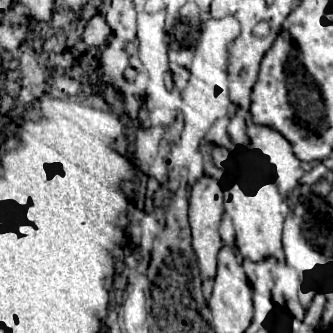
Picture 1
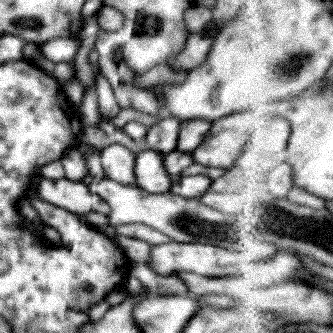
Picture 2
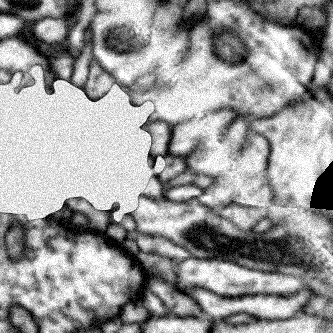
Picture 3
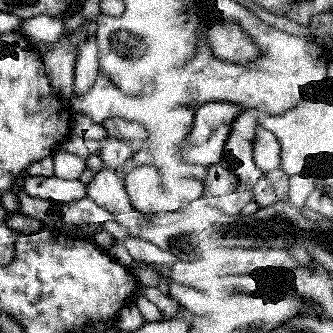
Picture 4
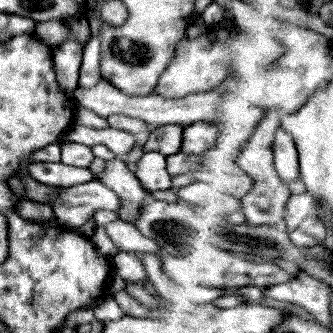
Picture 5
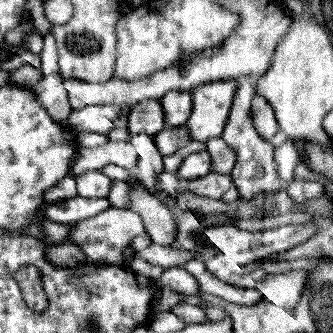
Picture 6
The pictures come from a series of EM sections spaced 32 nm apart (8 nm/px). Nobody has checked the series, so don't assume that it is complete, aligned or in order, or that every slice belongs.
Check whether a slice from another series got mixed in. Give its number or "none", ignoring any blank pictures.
1

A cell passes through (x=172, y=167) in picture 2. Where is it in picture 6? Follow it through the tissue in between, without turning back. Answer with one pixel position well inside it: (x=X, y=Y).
(x=170, y=140)

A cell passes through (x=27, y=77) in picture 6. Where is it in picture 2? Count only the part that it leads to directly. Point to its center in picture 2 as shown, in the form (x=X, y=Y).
(x=57, y=51)

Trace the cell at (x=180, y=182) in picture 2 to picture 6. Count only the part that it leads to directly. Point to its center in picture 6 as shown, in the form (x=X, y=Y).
(x=196, y=166)

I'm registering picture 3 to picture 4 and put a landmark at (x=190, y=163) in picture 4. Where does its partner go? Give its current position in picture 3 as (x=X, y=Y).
(x=197, y=171)

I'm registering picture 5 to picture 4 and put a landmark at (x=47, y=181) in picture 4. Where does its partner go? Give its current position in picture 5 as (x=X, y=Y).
(x=55, y=167)

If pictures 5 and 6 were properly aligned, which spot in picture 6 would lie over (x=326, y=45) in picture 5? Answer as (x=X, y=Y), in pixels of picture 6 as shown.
(x=273, y=3)

